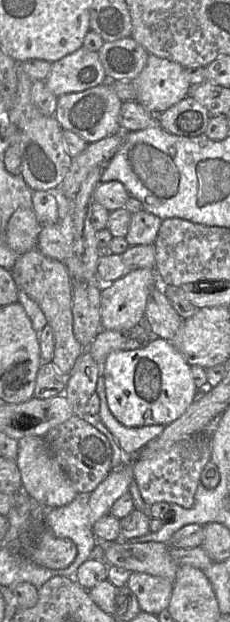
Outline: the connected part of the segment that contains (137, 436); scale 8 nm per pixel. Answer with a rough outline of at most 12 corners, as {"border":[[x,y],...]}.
{"border":[[102,370],[95,393],[98,418],[127,455],[135,456],[165,429],[160,424],[127,427],[108,407]]}

